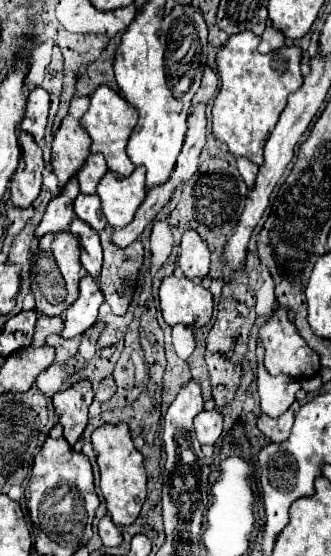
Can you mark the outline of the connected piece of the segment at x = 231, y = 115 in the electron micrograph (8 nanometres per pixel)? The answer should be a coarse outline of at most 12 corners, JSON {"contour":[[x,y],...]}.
{"contour":[[251,31],[217,53],[213,135],[263,165],[301,87],[301,49],[257,51]]}

